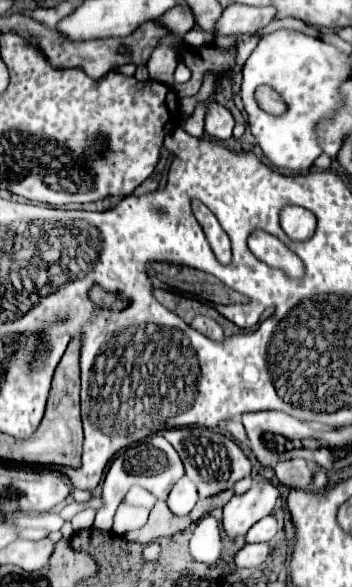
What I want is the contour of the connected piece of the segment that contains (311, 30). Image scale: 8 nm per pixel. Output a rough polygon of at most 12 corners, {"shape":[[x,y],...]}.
{"shape":[[275,19],[261,35],[267,35],[277,29],[297,29],[307,35],[317,37],[317,29],[305,25],[299,19]]}

